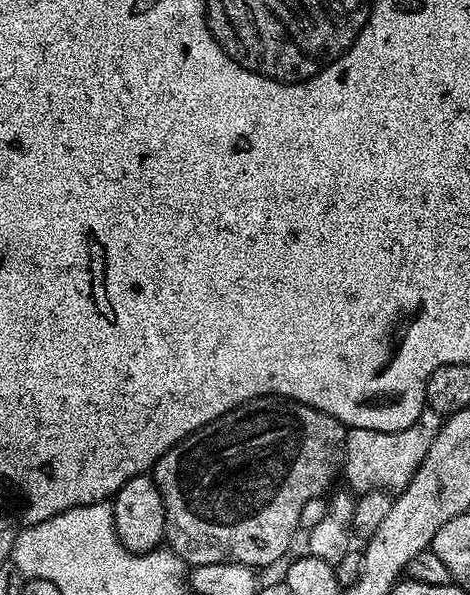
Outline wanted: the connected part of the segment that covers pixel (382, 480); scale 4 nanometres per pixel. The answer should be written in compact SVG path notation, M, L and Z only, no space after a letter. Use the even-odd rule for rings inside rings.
M425 408L408 428L396 432L370 431L369 428L348 429L345 434L345 476L353 492L399 491L408 485L426 457L426 451L437 437L442 424L441 414Z

